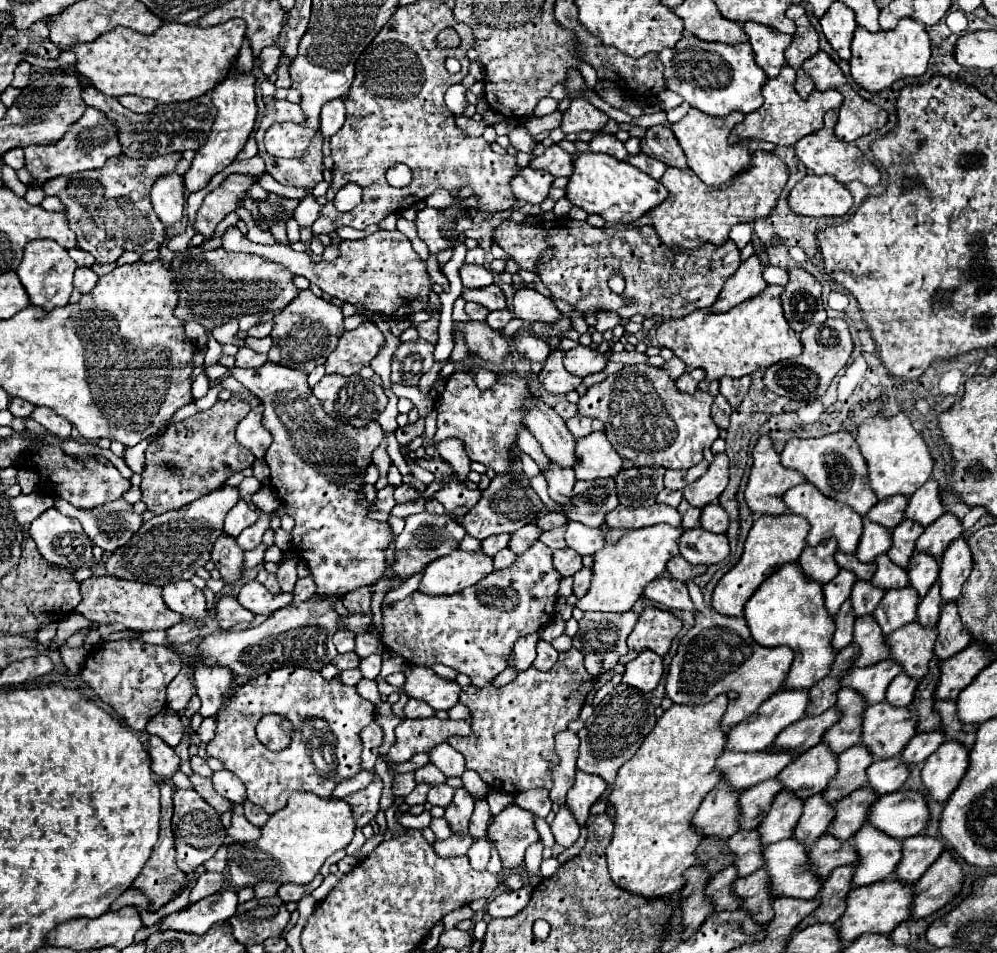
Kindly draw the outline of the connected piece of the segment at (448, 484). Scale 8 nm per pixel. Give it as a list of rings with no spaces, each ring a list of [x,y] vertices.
[[[455,477],[443,479],[441,489],[433,495],[433,499],[437,499],[439,503],[443,503],[445,511],[447,511],[455,521],[459,521],[459,517],[455,515],[455,509],[465,507],[465,509],[469,511],[469,509],[473,509],[473,505],[479,501],[479,497],[481,497],[481,491],[479,491],[479,489],[471,491],[471,489],[467,489],[463,483],[457,483]]]

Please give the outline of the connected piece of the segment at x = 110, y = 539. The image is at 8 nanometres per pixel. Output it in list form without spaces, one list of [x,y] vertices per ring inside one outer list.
[[[55,497],[55,509],[75,517],[83,525],[89,539],[107,553],[113,553],[117,547],[125,545],[141,527],[141,517],[133,513],[133,507],[125,499],[99,505],[91,511],[81,511],[61,497]]]

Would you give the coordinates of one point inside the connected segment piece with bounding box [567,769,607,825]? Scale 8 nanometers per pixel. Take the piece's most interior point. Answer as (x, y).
(587, 788)

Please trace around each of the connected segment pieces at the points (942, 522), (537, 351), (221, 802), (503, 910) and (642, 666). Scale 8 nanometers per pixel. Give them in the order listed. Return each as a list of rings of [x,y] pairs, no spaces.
[[[945,513],[943,517],[939,517],[933,525],[929,525],[923,535],[917,539],[917,545],[915,549],[921,553],[929,553],[931,557],[939,559],[947,545],[951,545],[951,541],[955,541],[957,537],[963,535],[963,527],[961,527],[961,521],[951,515],[951,513]]]
[[[517,335],[513,337],[515,341],[515,349],[529,361],[539,361],[539,363],[545,363],[545,357],[549,357],[549,345],[547,341],[543,341],[541,337],[535,337],[535,335]]]
[[[191,773],[191,775],[189,775],[189,781],[193,783],[193,789],[195,789],[213,809],[217,809],[219,815],[223,815],[225,811],[231,809],[231,803],[229,803],[225,797],[221,797],[221,795],[213,789],[211,779],[205,779],[205,777],[199,777],[199,775]]]
[[[525,885],[517,891],[503,891],[487,903],[487,913],[491,917],[513,917],[527,905],[531,891],[533,891],[533,887],[529,887],[529,885]]]
[[[645,649],[639,653],[637,659],[625,665],[623,683],[649,693],[659,685],[661,675],[663,675],[663,659],[651,649]]]

